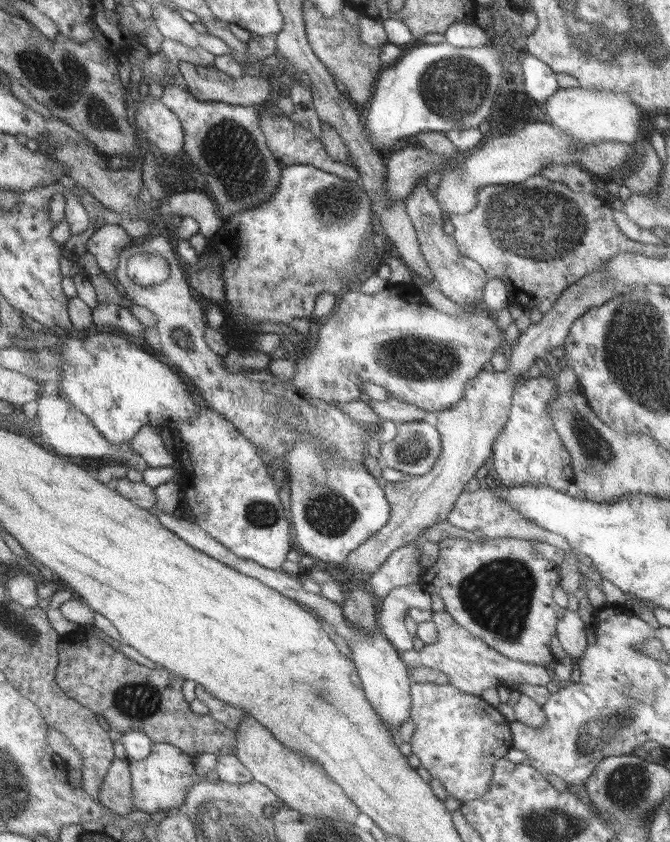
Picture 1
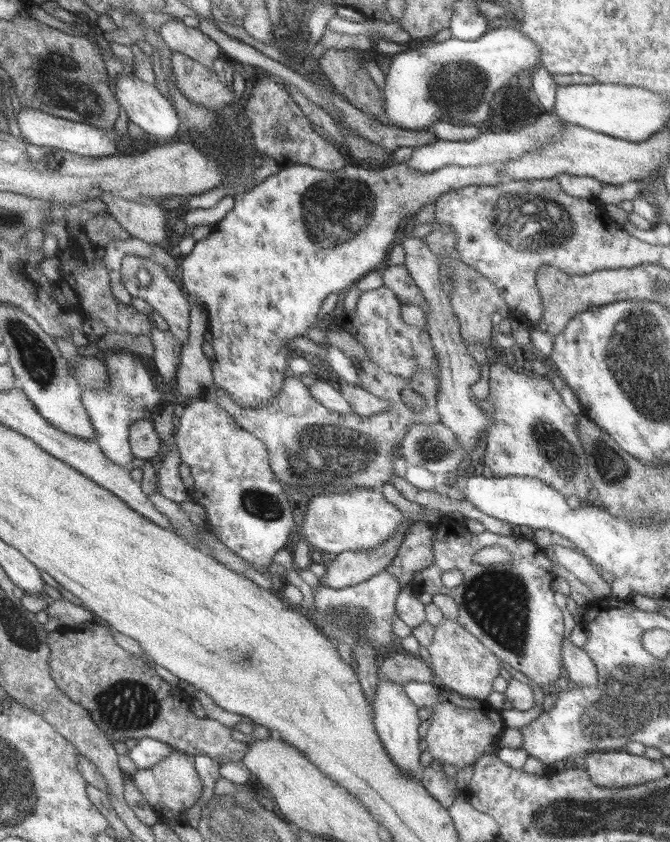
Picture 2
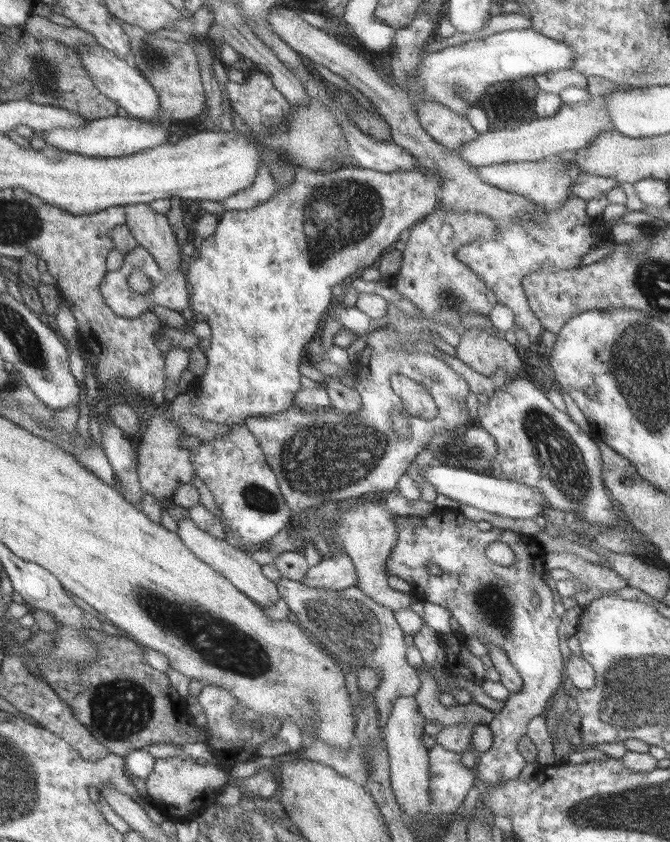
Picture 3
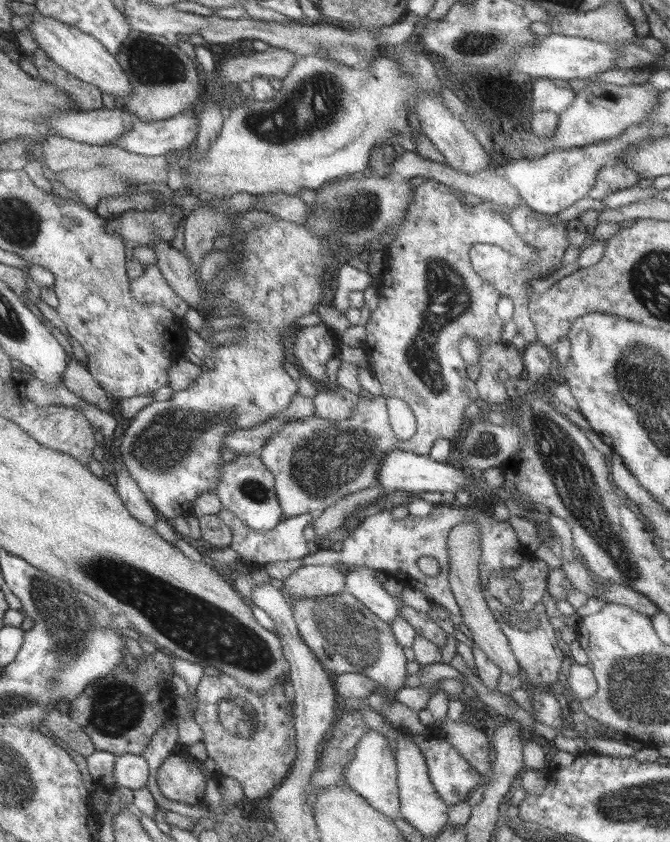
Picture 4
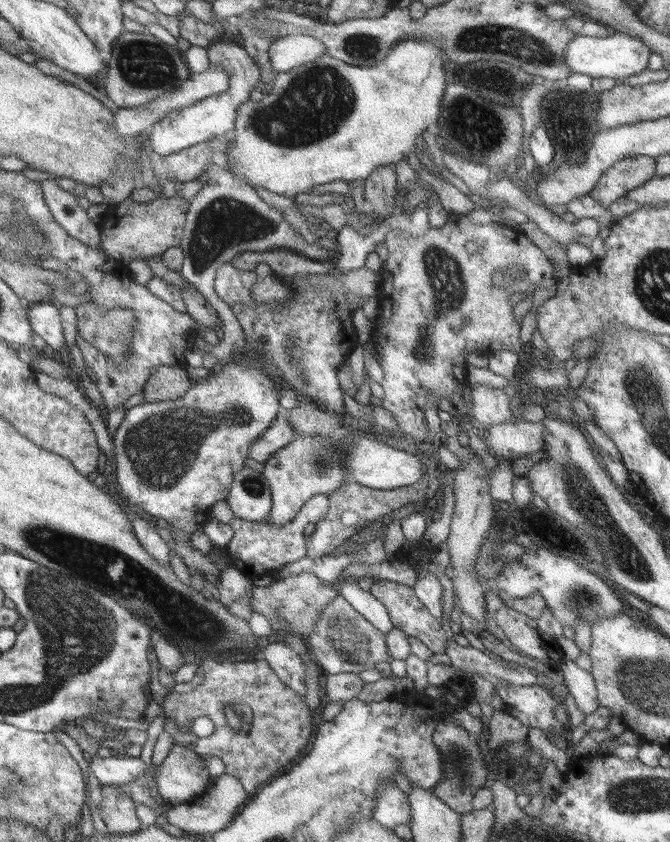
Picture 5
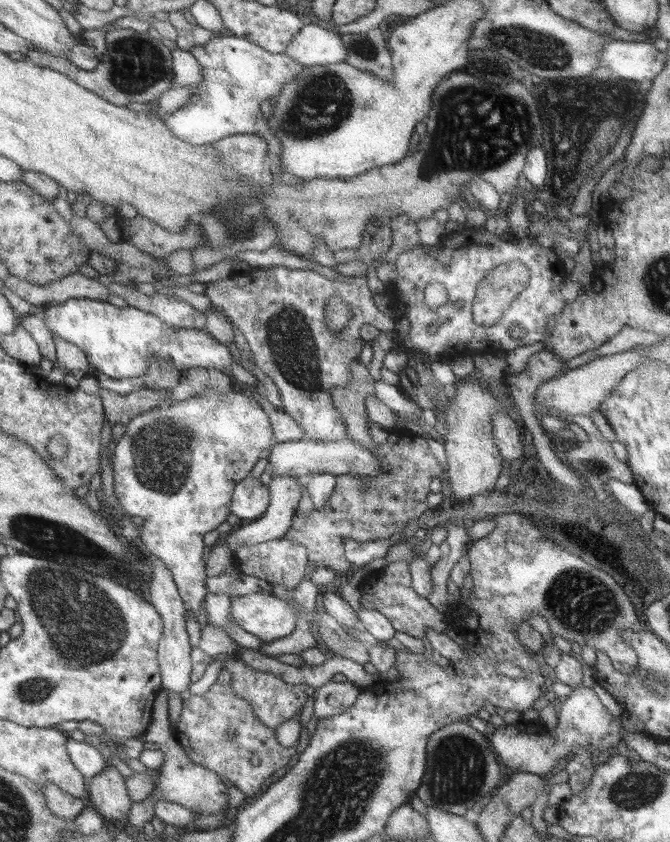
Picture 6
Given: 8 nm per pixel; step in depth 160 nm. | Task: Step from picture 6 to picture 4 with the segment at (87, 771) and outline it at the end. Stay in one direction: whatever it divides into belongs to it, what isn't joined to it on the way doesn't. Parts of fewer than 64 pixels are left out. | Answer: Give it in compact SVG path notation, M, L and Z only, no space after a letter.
M141 754L116 755L112 774L116 788L130 788L133 791L146 785L148 763Z

